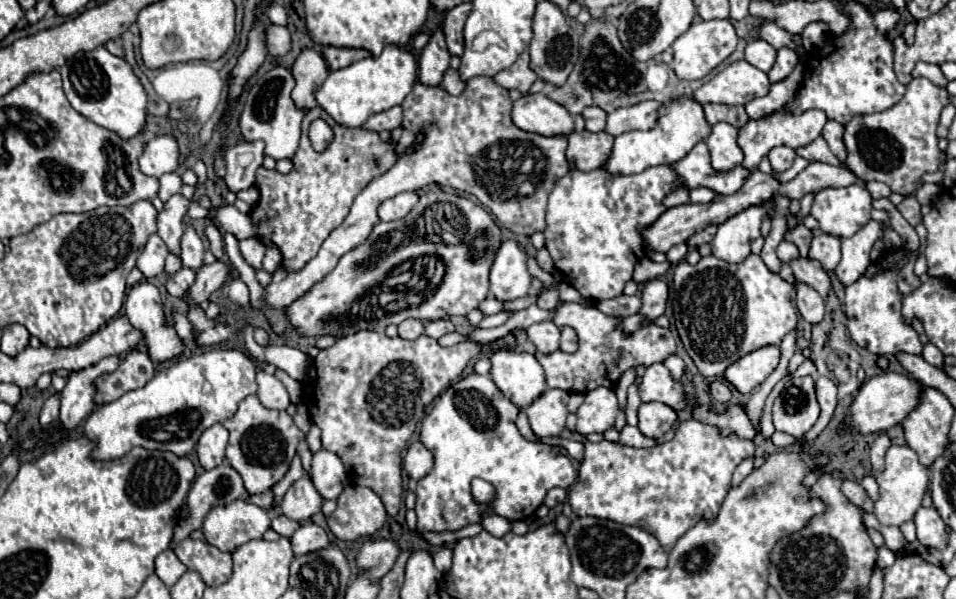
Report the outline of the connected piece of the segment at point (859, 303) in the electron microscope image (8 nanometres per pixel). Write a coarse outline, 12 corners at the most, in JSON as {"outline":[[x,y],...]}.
{"outline":[[893,265],[845,289],[847,329],[875,355],[921,355]]}

